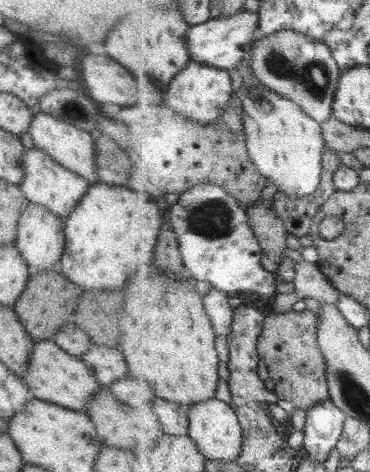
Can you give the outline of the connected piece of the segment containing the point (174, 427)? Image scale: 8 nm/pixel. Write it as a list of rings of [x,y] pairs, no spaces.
[[[155,397],[151,402],[151,406],[155,406],[155,412],[163,424],[163,432],[172,436],[186,436],[190,432],[190,407],[179,404],[165,398]]]

